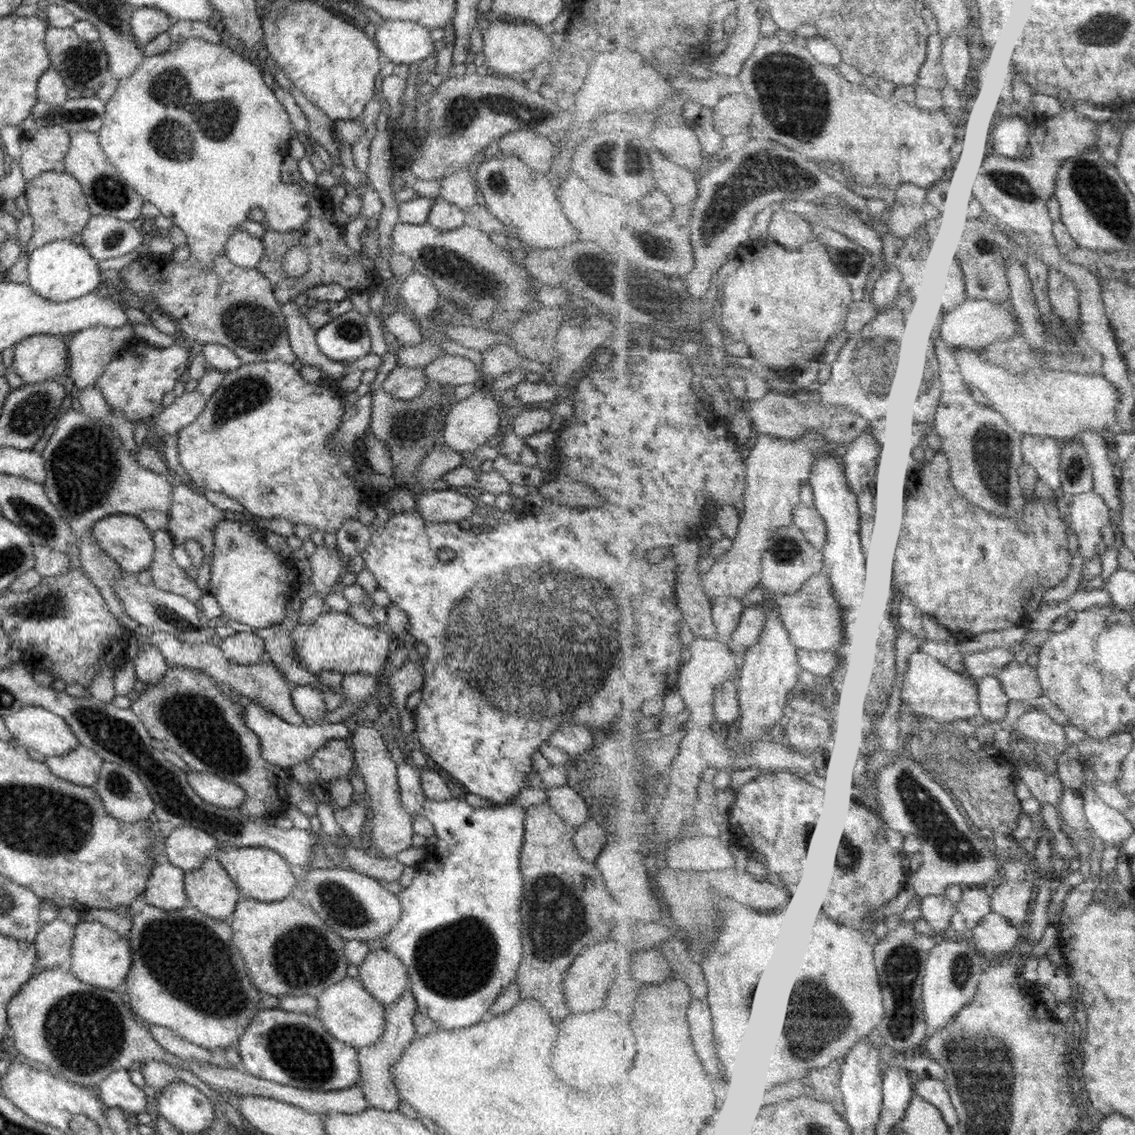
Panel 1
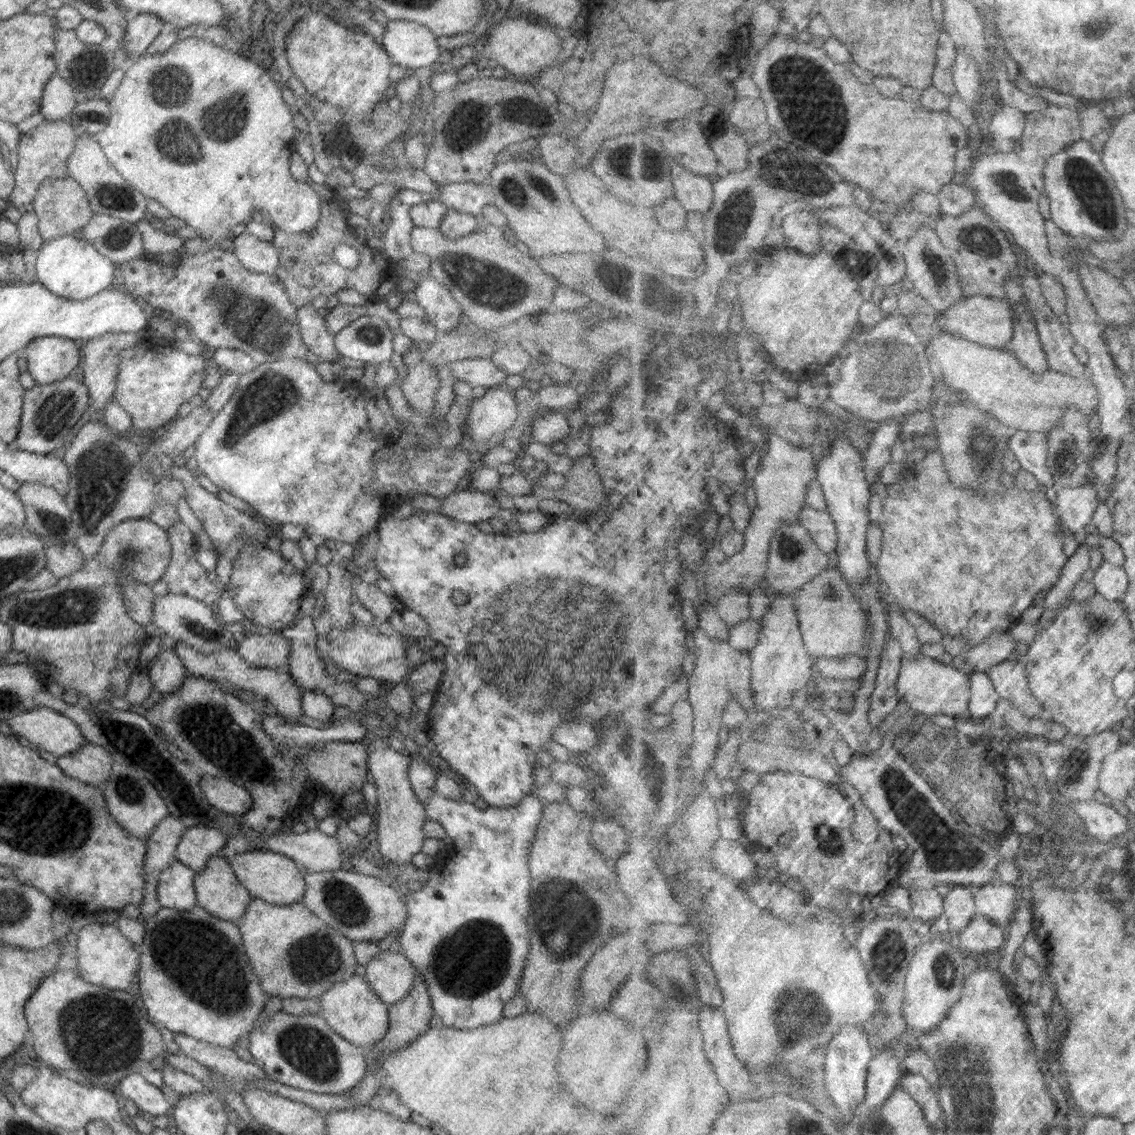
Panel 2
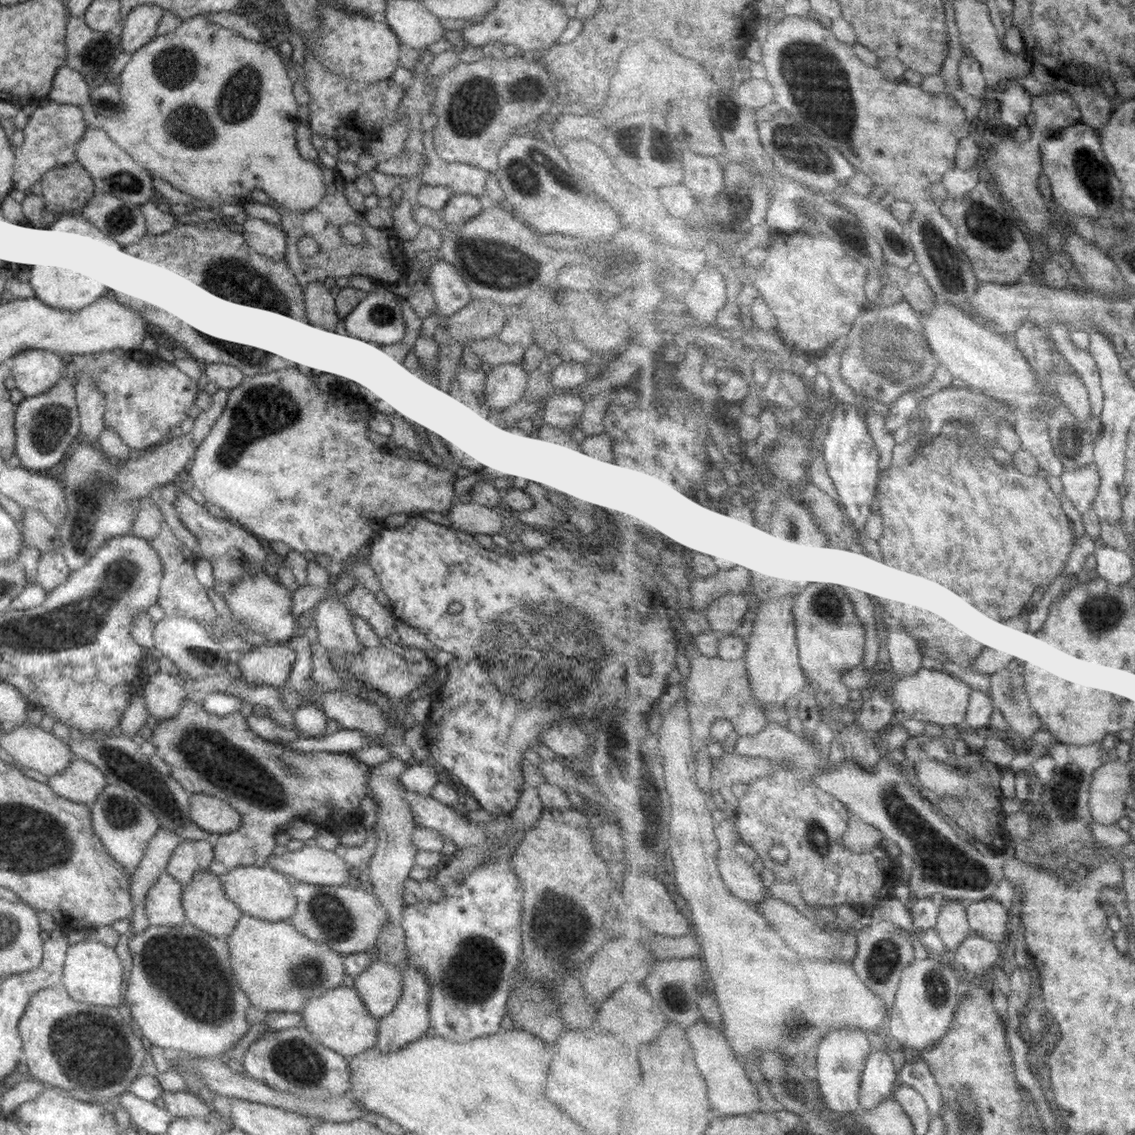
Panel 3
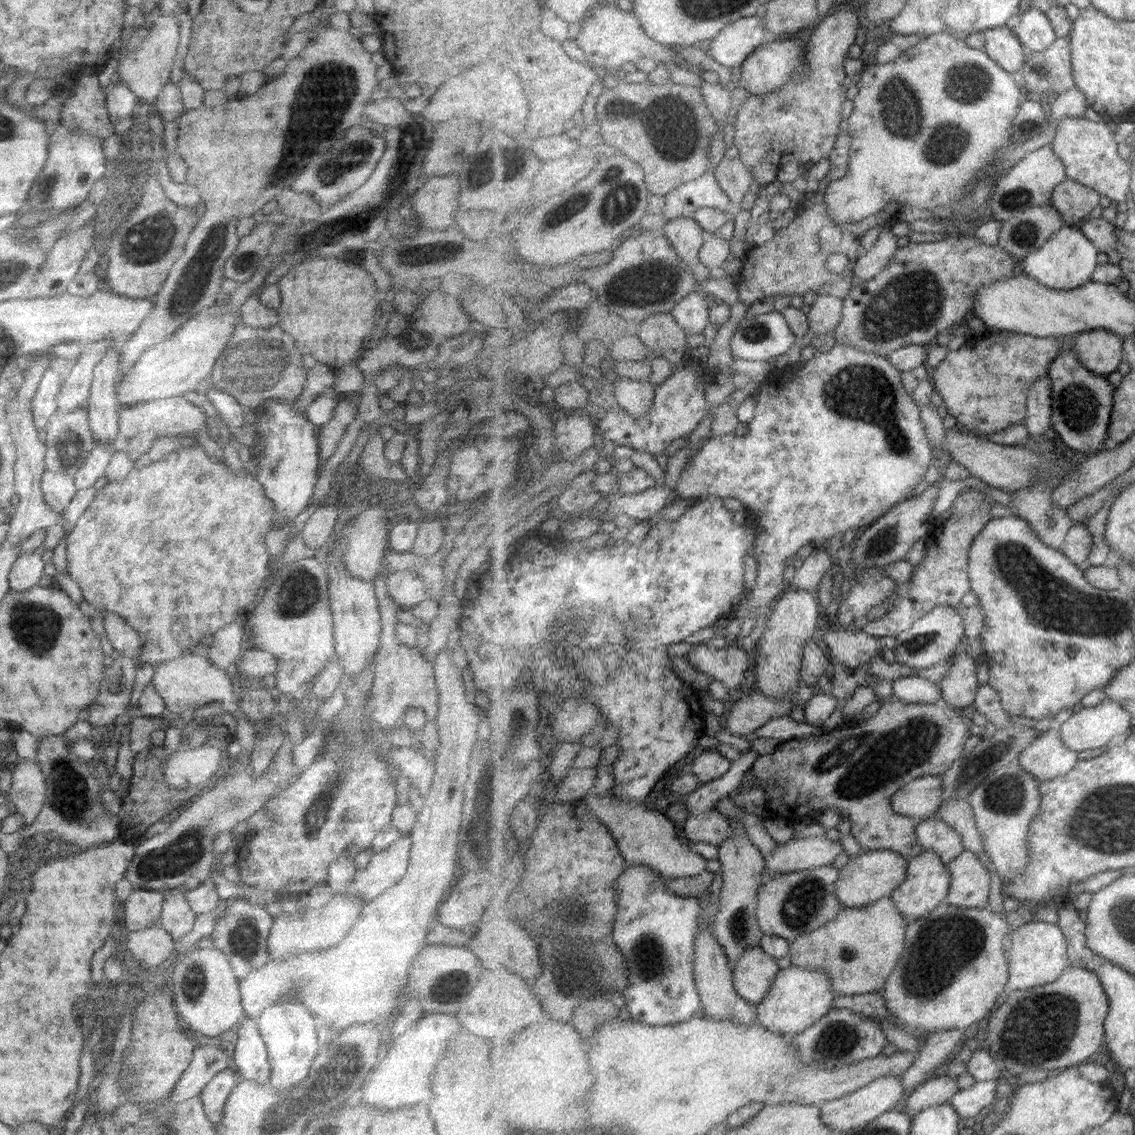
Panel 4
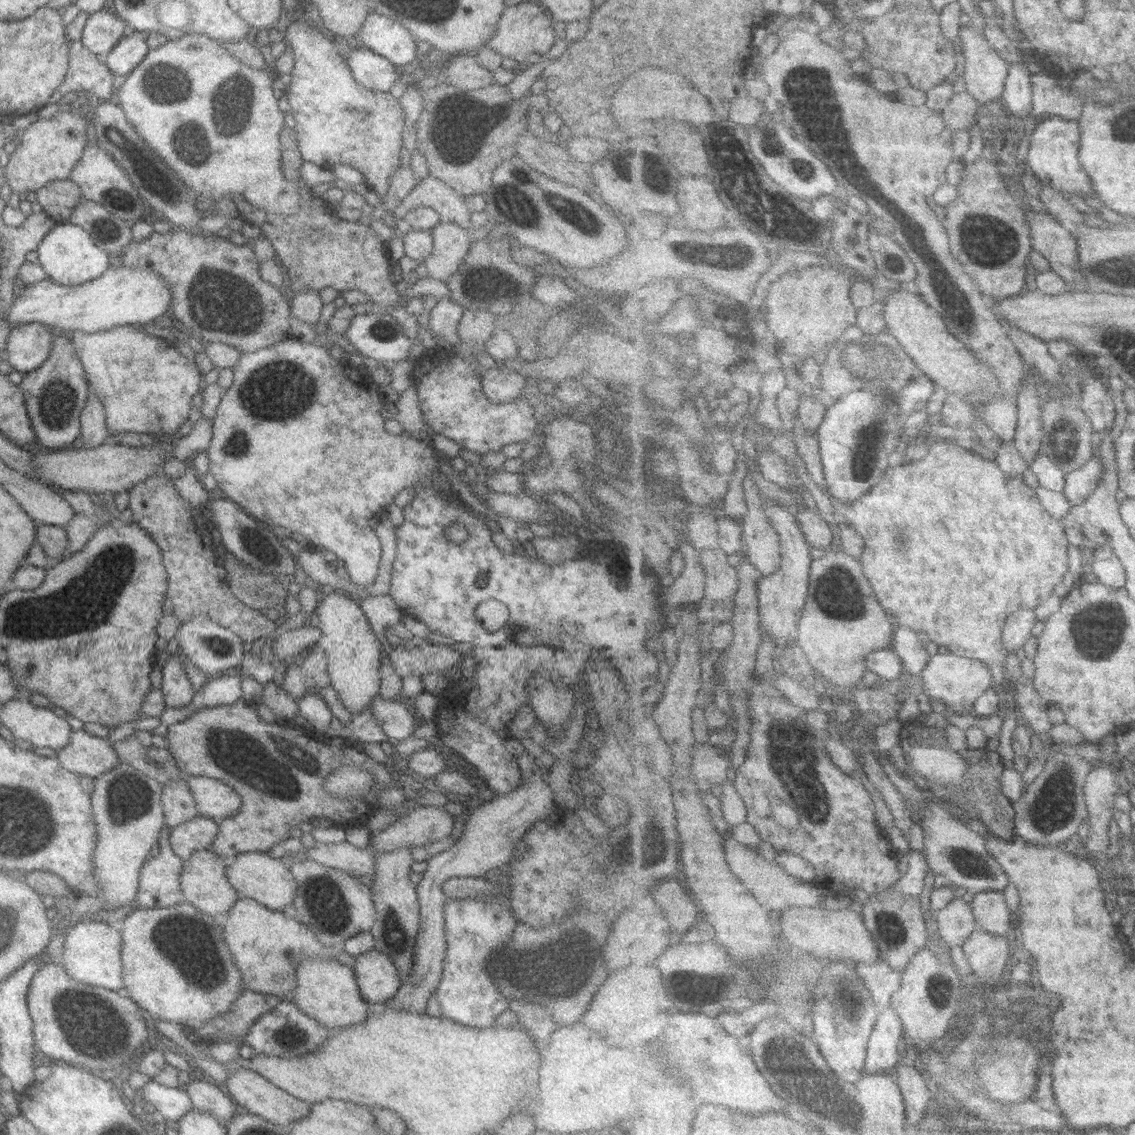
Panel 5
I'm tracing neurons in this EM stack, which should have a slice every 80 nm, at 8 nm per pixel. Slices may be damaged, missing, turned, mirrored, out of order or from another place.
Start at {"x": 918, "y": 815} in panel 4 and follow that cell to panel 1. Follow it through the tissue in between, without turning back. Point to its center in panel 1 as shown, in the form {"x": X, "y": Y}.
{"x": 209, "y": 788}

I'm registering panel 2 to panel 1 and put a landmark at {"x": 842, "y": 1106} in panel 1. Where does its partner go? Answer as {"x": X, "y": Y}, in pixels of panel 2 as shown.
{"x": 827, "y": 1102}

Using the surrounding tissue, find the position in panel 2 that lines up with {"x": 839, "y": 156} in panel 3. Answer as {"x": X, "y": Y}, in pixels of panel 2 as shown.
{"x": 832, "y": 173}

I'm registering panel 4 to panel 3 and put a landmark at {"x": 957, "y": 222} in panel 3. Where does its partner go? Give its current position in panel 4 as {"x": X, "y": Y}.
{"x": 183, "y": 236}

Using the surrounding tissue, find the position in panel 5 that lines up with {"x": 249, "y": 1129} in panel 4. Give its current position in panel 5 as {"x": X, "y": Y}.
{"x": 885, "y": 1129}

